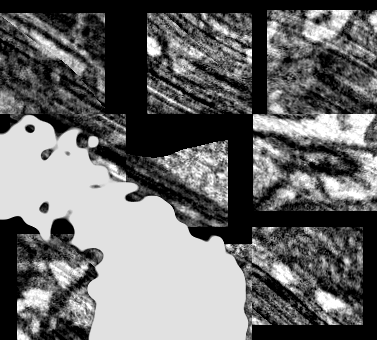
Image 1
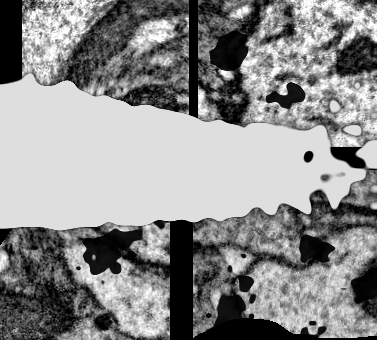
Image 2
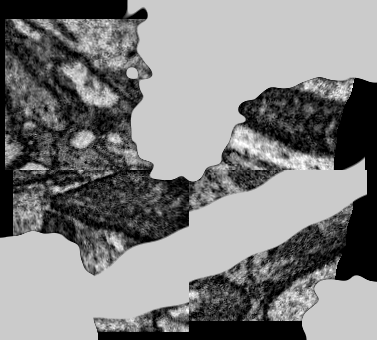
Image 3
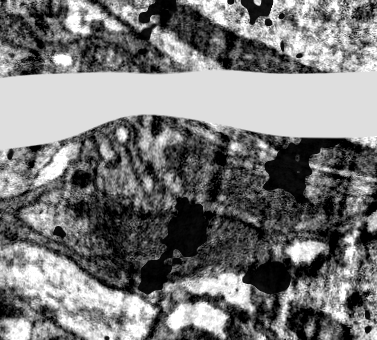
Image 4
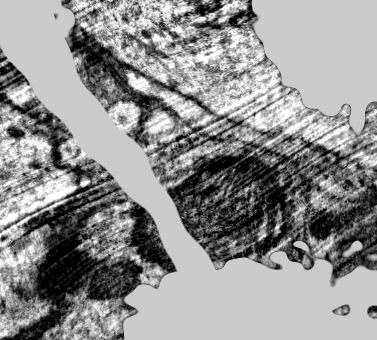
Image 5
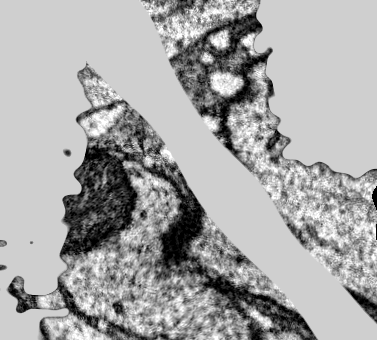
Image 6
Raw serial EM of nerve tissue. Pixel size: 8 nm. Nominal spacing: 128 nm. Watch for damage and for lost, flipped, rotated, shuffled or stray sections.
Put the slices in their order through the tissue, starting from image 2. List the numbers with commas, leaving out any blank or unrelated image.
2, 6, 5, 3, 1, 4

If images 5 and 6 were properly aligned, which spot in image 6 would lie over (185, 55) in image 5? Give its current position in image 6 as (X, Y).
(172, 12)

